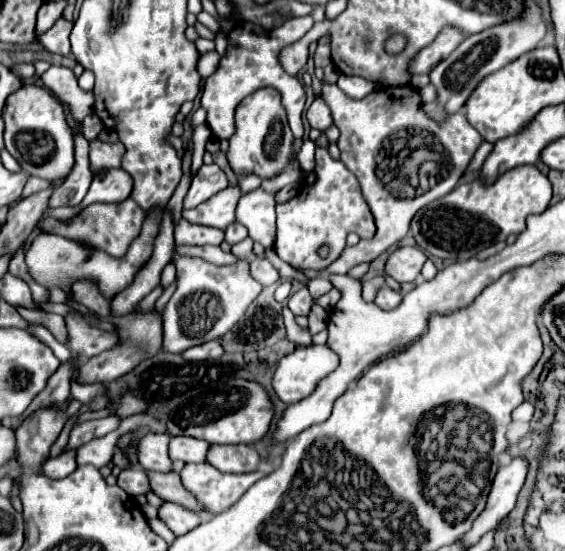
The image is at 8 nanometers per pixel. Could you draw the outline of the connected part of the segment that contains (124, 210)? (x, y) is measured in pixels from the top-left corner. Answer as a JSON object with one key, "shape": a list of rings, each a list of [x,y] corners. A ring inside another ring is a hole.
{"shape":[[[126,201],[126,203],[92,203],[88,207],[84,207],[76,217],[72,217],[70,221],[60,221],[56,217],[44,217],[40,221],[40,231],[46,233],[60,233],[68,239],[76,239],[82,241],[86,245],[92,245],[96,249],[104,249],[106,253],[114,255],[114,257],[122,257],[128,249],[128,245],[132,243],[132,239],[136,239],[140,235],[140,227],[144,223],[144,209],[140,209],[134,201]]]}

